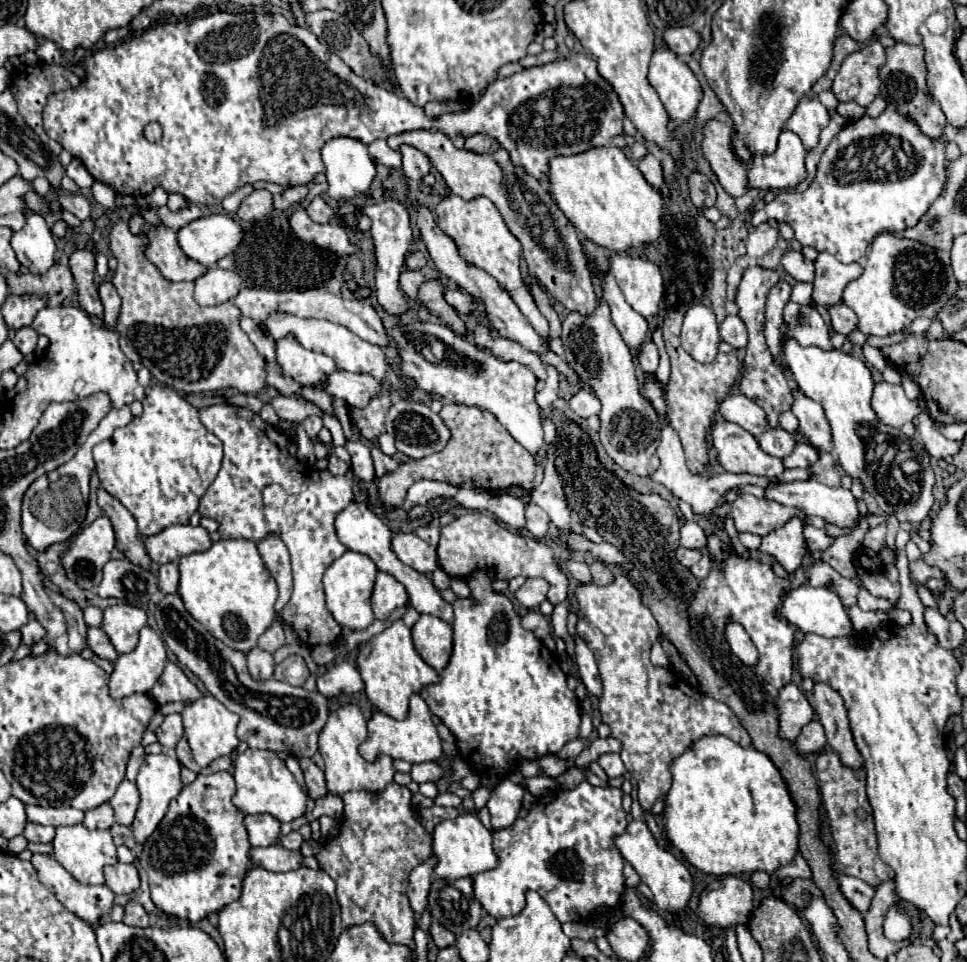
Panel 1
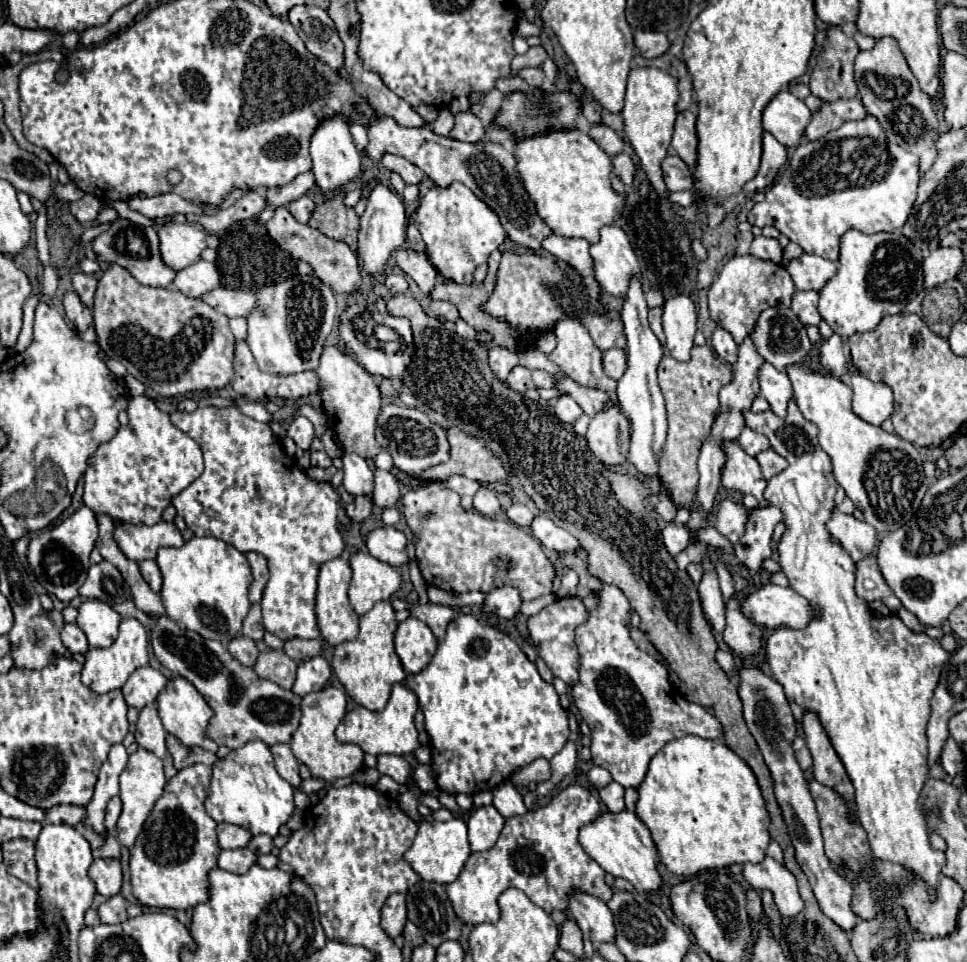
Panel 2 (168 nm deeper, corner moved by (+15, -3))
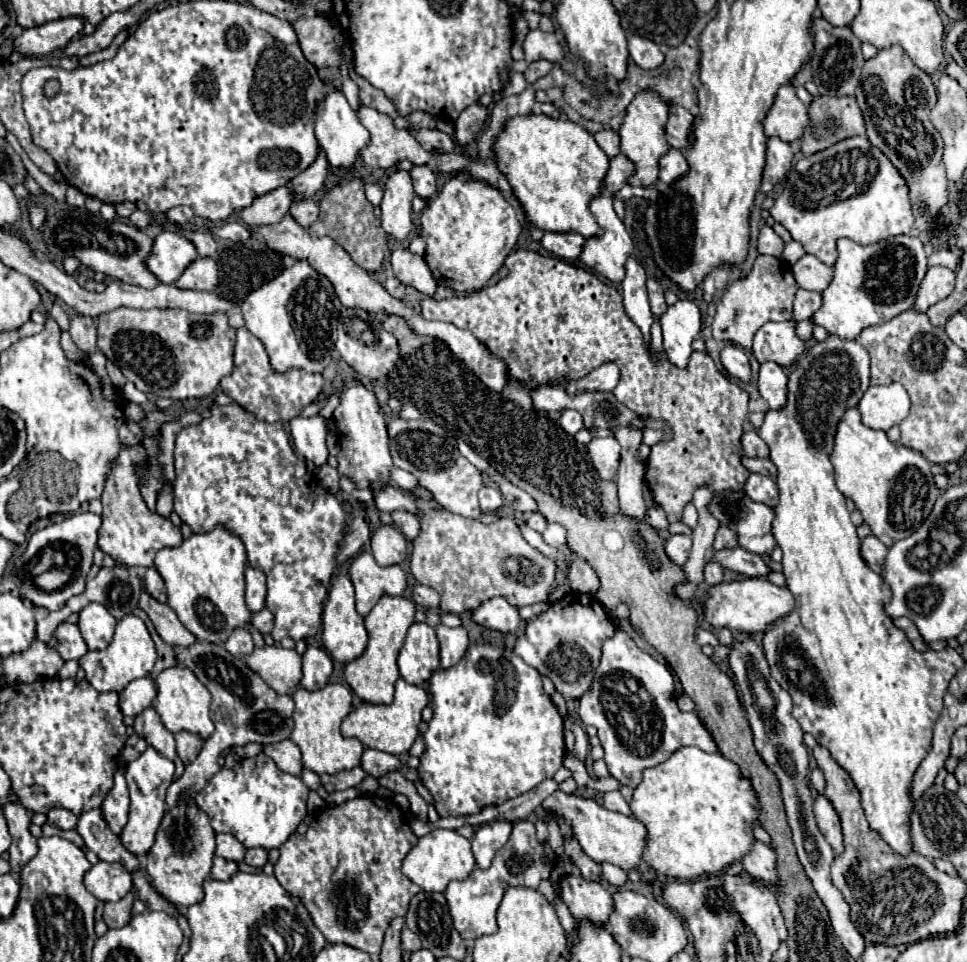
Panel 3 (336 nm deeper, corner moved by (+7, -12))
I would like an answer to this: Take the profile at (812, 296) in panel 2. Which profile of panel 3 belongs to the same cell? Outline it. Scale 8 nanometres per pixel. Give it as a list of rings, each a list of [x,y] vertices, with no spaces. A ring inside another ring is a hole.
[[[798,290],[796,292],[796,300],[794,300],[794,320],[802,322],[802,320],[810,320],[822,304],[822,296],[818,292],[808,292],[808,290]]]

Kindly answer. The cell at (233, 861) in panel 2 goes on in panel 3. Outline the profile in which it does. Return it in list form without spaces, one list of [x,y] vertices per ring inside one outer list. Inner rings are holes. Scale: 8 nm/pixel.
[[[214,858],[214,866],[212,866],[212,878],[214,880],[230,880],[236,872],[238,872],[238,862]]]

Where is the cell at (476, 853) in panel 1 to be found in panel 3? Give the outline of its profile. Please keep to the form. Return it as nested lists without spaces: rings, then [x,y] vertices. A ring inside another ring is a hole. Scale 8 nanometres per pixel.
[[[436,828],[430,834],[422,836],[402,862],[402,872],[424,892],[444,892],[452,880],[464,880],[474,868],[476,860],[472,854],[470,840],[460,836],[456,830],[444,828]]]

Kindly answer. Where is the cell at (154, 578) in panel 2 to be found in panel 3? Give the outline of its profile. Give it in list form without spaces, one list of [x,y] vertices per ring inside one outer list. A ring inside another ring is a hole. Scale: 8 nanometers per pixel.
[[[148,568],[148,570],[146,570],[144,584],[146,584],[146,590],[148,590],[148,592],[158,600],[158,602],[166,602],[164,580],[162,580],[162,576],[156,572],[156,568]]]

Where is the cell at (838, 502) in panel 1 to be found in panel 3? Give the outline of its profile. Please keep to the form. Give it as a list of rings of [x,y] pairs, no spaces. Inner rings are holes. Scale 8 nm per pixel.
[[[870,534],[862,540],[860,554],[862,554],[862,558],[864,558],[864,562],[868,564],[870,570],[874,570],[874,572],[882,570],[882,562],[884,562],[886,552],[888,552],[888,548],[874,534]]]

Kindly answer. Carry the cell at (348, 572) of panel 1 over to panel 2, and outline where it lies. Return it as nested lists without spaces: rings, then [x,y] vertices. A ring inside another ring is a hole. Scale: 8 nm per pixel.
[[[336,557],[332,561],[326,561],[320,567],[318,593],[316,593],[316,619],[318,619],[320,635],[330,645],[352,641],[358,635],[358,615],[354,613],[354,609],[348,603],[350,579],[352,579],[352,569],[348,567],[348,561],[344,557]]]

